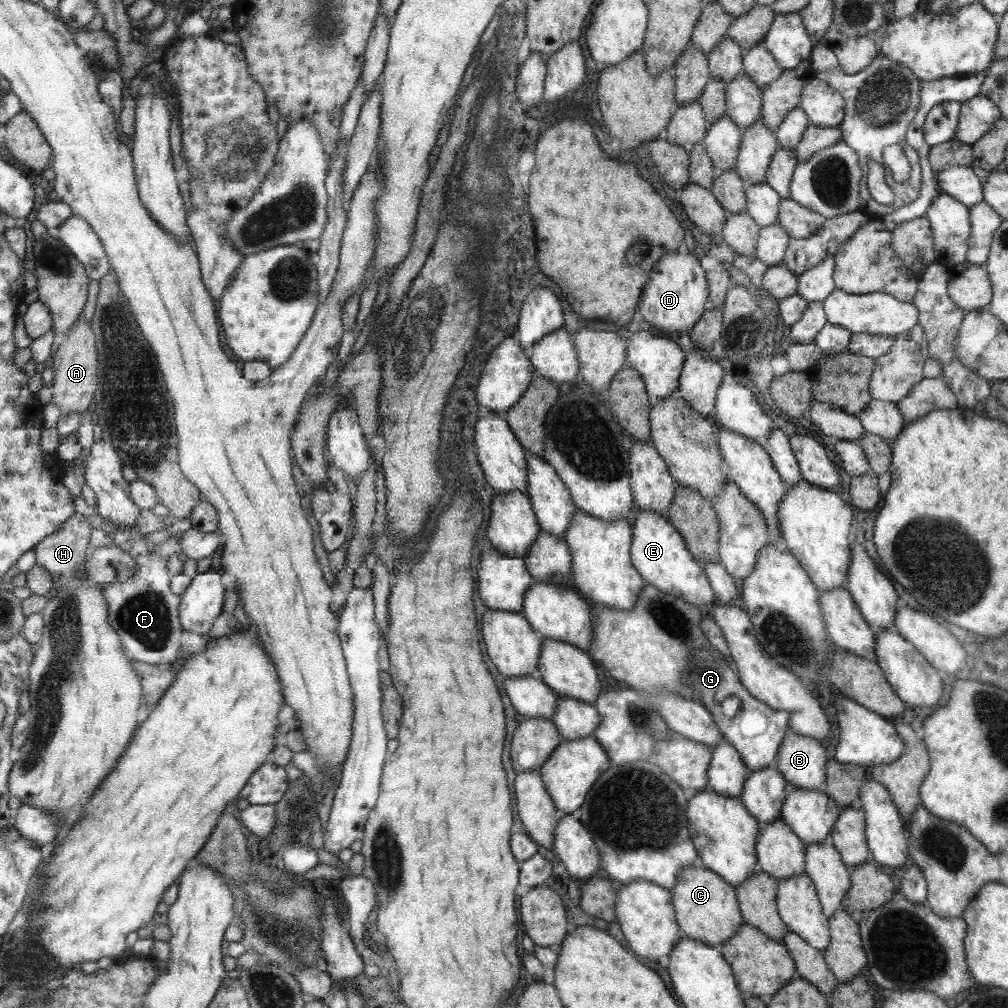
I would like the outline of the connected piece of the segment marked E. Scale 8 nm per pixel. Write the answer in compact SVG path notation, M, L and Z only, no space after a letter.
M639 510L631 527L633 540L630 561L634 569L646 579L647 585L675 598L681 597L681 600L705 611L701 604L711 604L713 598L713 592L709 588L710 581L705 576L705 571L695 562L686 544L683 544L684 538L674 529L674 525L659 513Z

